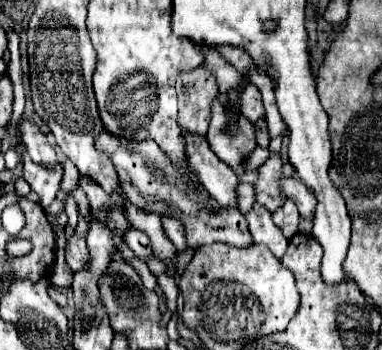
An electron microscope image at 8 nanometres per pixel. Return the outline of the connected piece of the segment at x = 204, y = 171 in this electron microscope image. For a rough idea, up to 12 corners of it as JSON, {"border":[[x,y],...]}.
{"border":[[185,133],[185,163],[221,207],[235,207],[235,171],[203,135]]}

